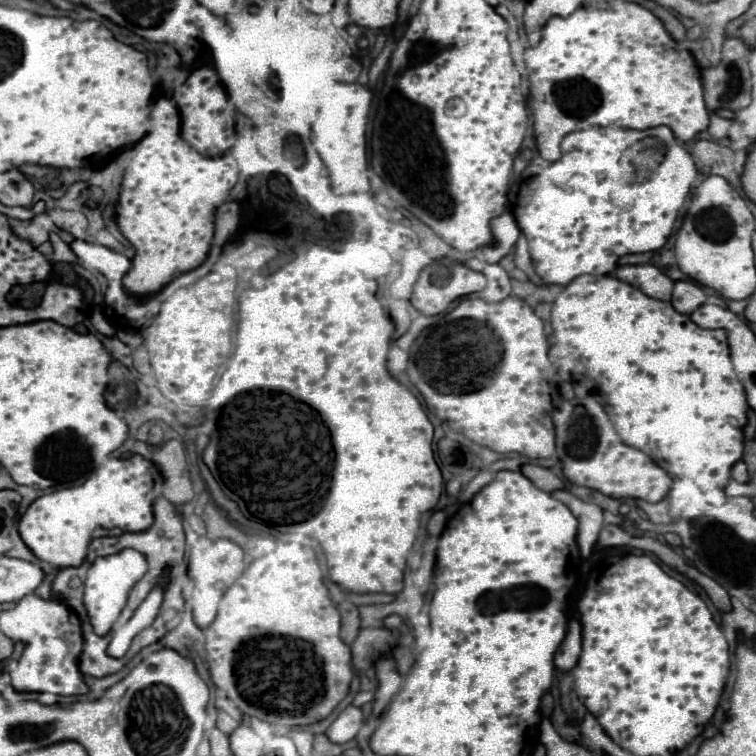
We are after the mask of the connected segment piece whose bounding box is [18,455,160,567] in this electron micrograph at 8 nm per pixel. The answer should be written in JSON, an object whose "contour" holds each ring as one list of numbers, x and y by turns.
{"contour":[[132,455,130,459,108,459,106,465,98,467,86,483,52,491,36,499,20,521,20,537,40,561,48,561,56,567,78,567,86,557,96,527,122,527,126,533,140,533,152,525,152,501,160,493,158,483,160,475,156,465,142,455]]}

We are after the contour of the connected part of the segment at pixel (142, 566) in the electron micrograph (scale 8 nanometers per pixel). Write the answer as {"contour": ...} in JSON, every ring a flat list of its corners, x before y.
{"contour":[[122,549,120,553,108,555,108,557,98,557,86,575,86,591,84,591,84,607,88,611,88,617,92,621,92,627,98,635,106,635,114,621,120,617,126,601,128,601,128,591,144,577,146,573,146,557,138,553,136,549]]}

